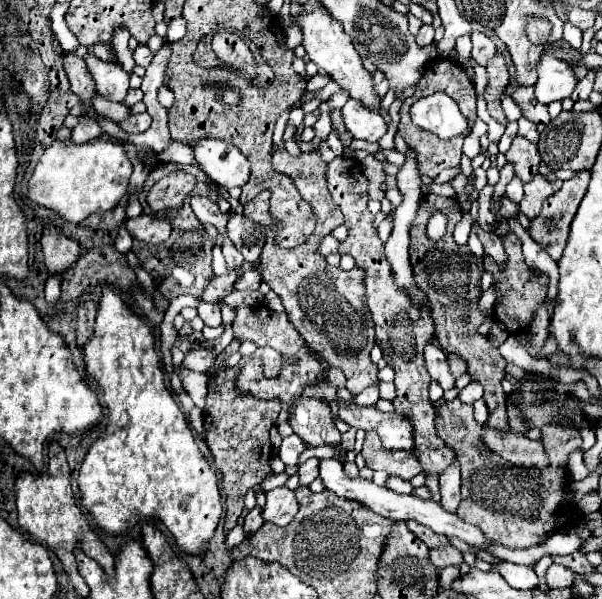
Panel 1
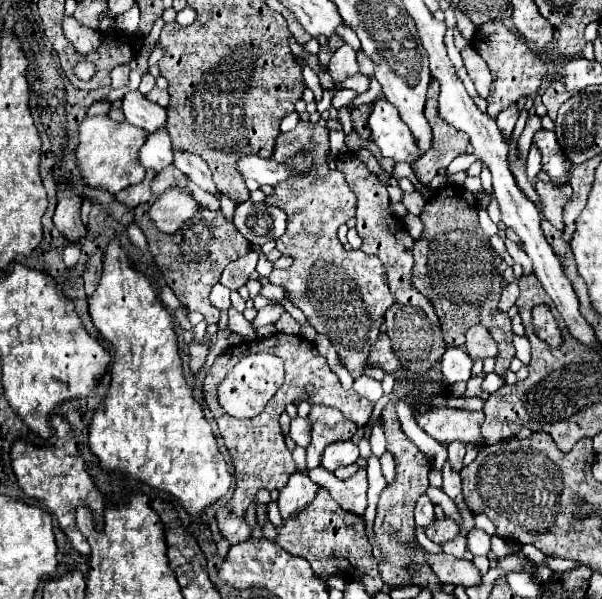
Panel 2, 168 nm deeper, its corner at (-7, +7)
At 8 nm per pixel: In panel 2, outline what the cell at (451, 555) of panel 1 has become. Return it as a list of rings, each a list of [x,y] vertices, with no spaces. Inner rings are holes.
[[[448,518],[446,520],[436,520],[436,524],[426,530],[426,536],[432,542],[446,544],[446,542],[450,542],[450,540],[454,540],[458,536],[458,526]]]

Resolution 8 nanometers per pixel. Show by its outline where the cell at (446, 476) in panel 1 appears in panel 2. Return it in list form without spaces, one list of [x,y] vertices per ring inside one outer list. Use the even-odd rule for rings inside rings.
[[[452,442],[452,444],[448,446],[448,462],[450,462],[452,470],[458,472],[458,474],[460,474],[460,470],[462,470],[462,466],[464,466],[464,464],[462,464],[464,454],[466,454],[466,448],[464,448],[462,442]]]

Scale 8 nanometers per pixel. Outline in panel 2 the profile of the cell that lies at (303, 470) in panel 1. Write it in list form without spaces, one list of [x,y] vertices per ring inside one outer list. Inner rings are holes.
[[[352,440],[336,442],[336,444],[330,444],[330,446],[324,450],[324,456],[322,456],[320,466],[326,468],[328,472],[334,472],[334,470],[340,468],[340,466],[354,464],[358,458],[360,458],[358,446],[356,446]]]

